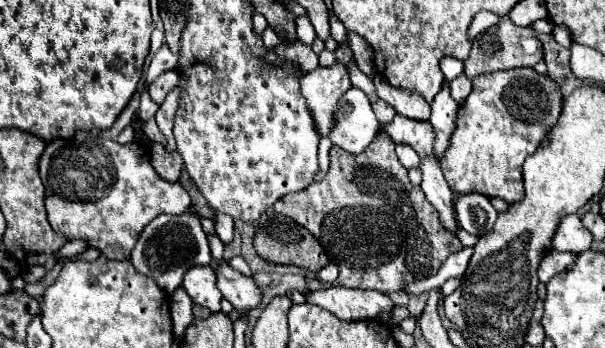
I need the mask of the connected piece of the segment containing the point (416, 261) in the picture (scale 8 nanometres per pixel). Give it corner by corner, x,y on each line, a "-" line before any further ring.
378,132
370,148
366,148
358,156
344,152
340,146
332,146
330,170
326,178
322,178
316,184
310,184
306,190
286,194
274,204
274,210
284,216
290,216
292,220
308,228
322,242
326,254
340,270
336,284
346,288
378,290
384,294
402,292
408,282
434,276
452,252
462,250
462,244
456,238
456,234
448,232
440,224
438,212
426,200
424,192
410,184
406,168
398,162
392,140
388,140
384,132

